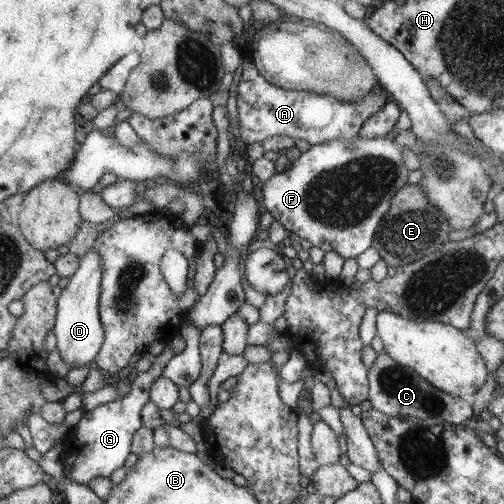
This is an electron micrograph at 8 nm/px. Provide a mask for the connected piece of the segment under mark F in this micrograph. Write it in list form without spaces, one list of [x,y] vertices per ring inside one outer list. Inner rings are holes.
[[[359,135],[333,139],[311,145],[286,172],[275,174],[264,182],[264,210],[286,229],[290,238],[306,239],[309,245],[322,249],[324,253],[335,251],[345,260],[355,259],[375,244],[377,232],[388,216],[393,200],[408,184],[409,172],[404,161],[404,150],[391,135],[371,139]]]

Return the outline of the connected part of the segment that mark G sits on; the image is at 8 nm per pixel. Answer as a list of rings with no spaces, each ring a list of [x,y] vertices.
[[[166,344],[162,353],[158,354],[156,360],[152,362],[149,370],[133,373],[134,380],[129,394],[109,404],[98,406],[92,412],[85,412],[80,422],[72,428],[72,432],[79,435],[80,445],[76,451],[70,452],[70,450],[67,450],[62,454],[62,465],[64,465],[64,475],[67,480],[89,486],[90,482],[97,478],[110,479],[116,470],[125,466],[126,459],[131,453],[134,434],[143,428],[141,422],[142,406],[150,401],[149,393],[152,384],[158,378],[163,377],[165,367],[174,356],[174,345]]]

